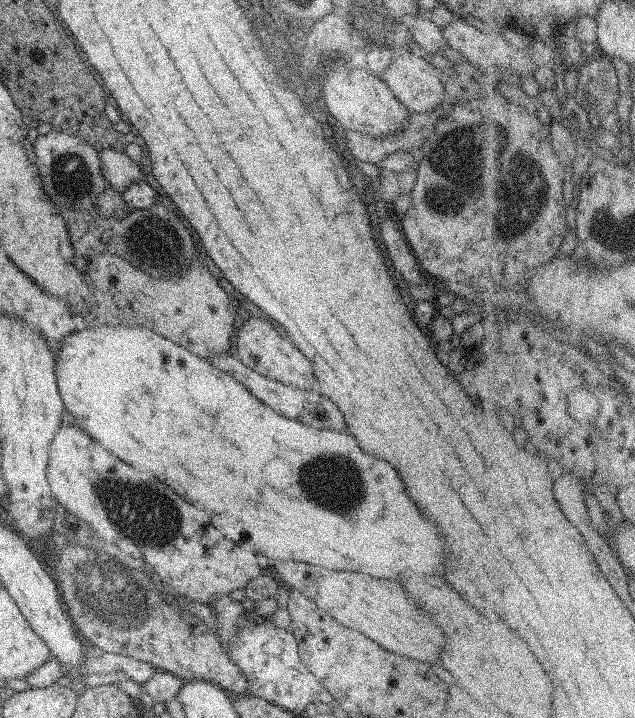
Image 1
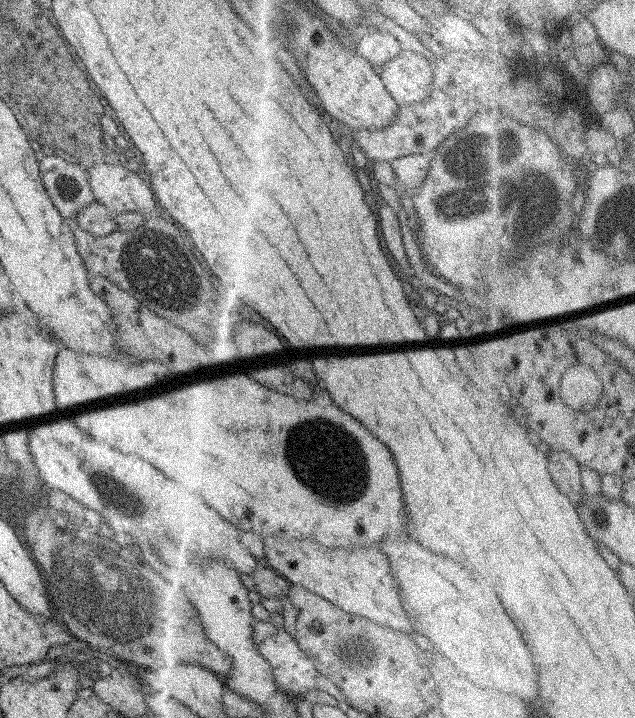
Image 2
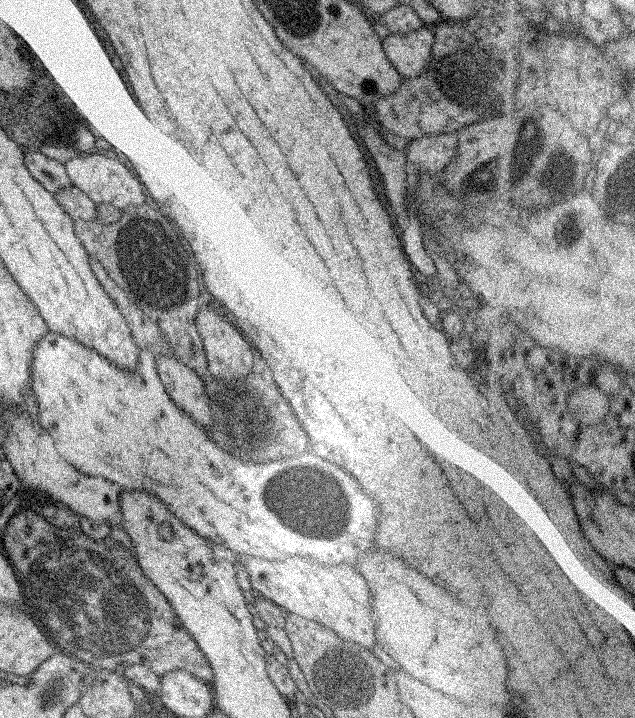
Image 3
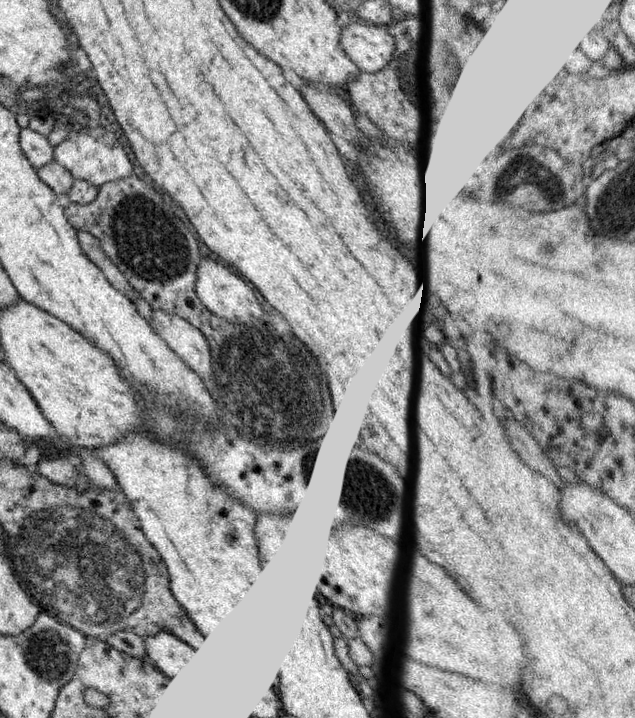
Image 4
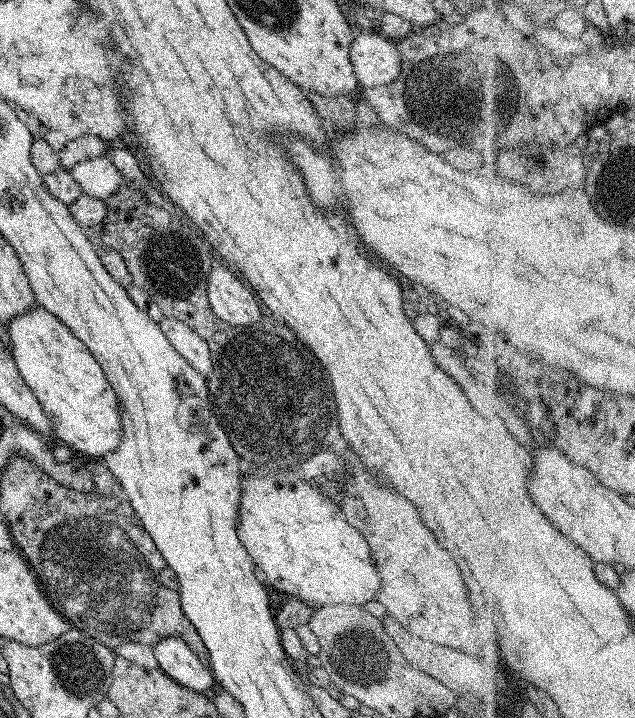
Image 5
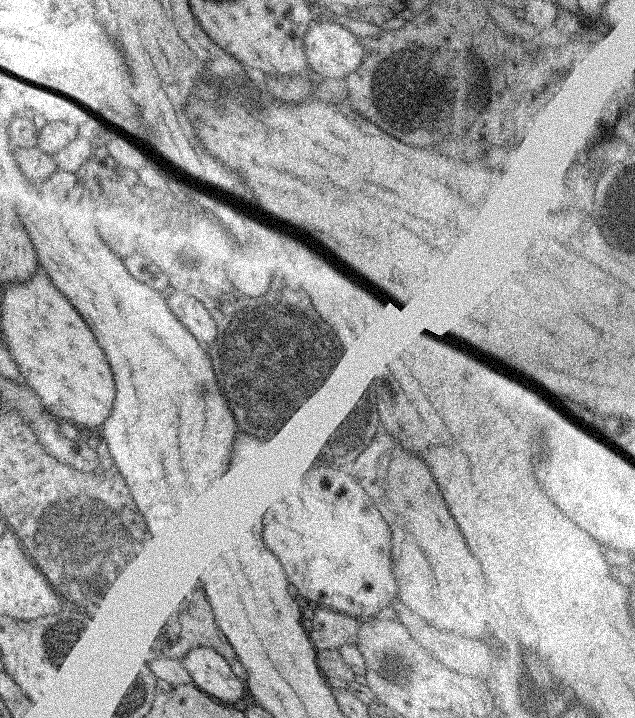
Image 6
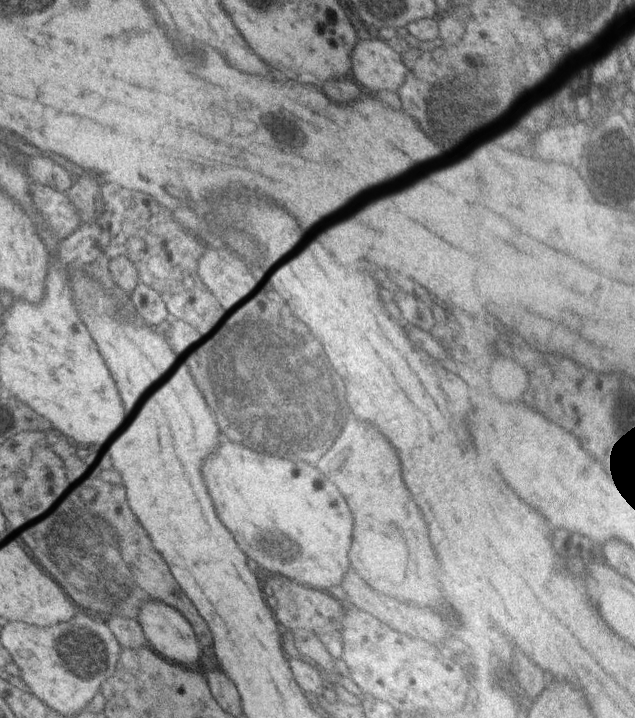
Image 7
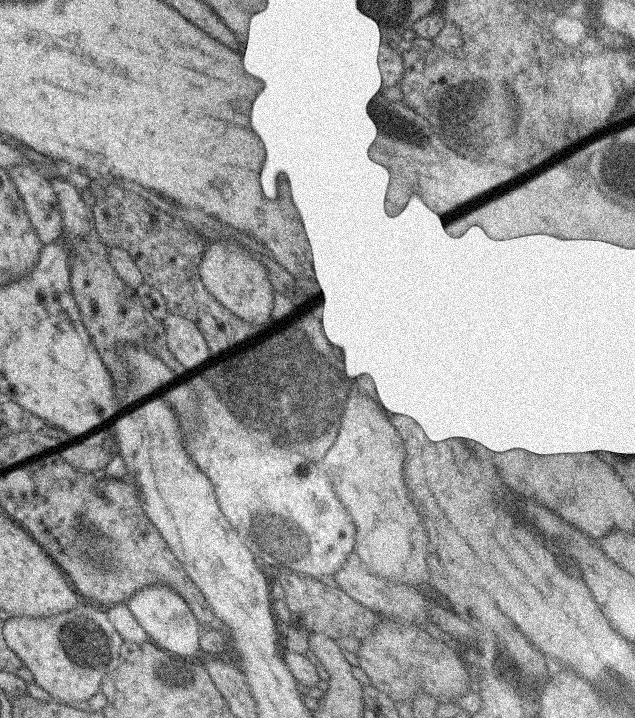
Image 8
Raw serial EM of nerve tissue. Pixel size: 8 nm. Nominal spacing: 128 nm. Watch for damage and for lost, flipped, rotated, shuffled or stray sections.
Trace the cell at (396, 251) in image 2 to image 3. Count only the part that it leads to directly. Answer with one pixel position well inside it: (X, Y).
(392, 166)

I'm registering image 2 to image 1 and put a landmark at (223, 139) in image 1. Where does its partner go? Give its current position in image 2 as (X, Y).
(226, 159)

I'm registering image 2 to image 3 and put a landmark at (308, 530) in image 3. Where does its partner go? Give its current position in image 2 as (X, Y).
(324, 492)

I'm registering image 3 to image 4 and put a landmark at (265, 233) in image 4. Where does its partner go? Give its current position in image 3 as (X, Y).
(290, 234)

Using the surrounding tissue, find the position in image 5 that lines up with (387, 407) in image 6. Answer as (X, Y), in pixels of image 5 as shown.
(355, 410)

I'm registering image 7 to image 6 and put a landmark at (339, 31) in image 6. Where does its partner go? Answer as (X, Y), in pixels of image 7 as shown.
(382, 50)

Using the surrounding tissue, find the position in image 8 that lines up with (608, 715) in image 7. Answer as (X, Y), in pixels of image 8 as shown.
(610, 717)

